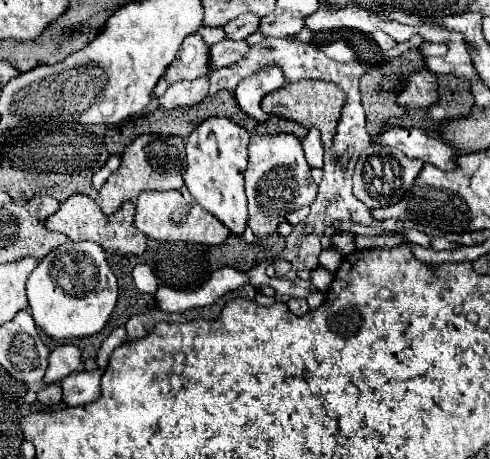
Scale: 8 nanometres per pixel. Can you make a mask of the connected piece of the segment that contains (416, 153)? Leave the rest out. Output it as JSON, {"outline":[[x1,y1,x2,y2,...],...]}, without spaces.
{"outline":[[383,128,383,132,377,134,371,144,399,148,407,158,419,158,441,170,455,168,457,152,453,152,437,136,429,136,417,128]]}

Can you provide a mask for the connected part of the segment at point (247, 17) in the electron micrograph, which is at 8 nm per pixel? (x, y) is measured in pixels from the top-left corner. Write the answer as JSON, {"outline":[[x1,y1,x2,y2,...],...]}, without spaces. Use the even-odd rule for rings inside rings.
{"outline":[[243,14,235,20,231,20,227,26,223,26,225,36,231,40,245,40,249,34,253,34,259,26,259,18,253,14]]}

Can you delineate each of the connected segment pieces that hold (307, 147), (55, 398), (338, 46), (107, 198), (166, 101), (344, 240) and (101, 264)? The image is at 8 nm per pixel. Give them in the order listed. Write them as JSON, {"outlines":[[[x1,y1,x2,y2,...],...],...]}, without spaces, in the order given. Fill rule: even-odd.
{"outlines":[[[311,128,301,144,303,144,303,152,305,152,305,158,307,158,309,166,311,168,321,168,323,166,323,146,321,146,317,128]],[[49,384,43,390,37,392,37,400,41,404,59,404,61,402,61,386,59,384]],[[337,40,337,42,329,42,328,44,320,45,321,51,327,54,329,58,333,60,339,60,339,62,347,62,347,60,355,60,355,54,353,50,343,42,343,40]],[[141,134,137,136,121,154,121,164,117,168,117,172,113,172,107,182,103,184,103,188,99,190,101,196,101,210,103,214,111,216,125,200,135,202,137,196,143,190,177,190,183,186,183,170,185,170,185,142,179,136,163,136,163,134]],[[199,76,195,80,181,80,169,86,165,96,159,98,159,104,163,104,163,108,167,110,195,106,207,96,207,92,209,92,209,76]],[[343,232,343,234,335,234,335,236,331,236,335,250,339,250,341,254,349,254,351,250,355,250,353,238,355,238,355,236,353,236,351,232]],[[69,240,51,250,29,274,27,296,35,324,51,338,91,336,105,326,117,304,117,278,99,244]]]}

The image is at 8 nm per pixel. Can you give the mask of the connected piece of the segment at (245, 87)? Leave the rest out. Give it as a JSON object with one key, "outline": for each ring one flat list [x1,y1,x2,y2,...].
{"outline":[[269,66,267,70,261,70,237,84,235,88,237,104,247,116,255,118,257,124,263,126,267,120,267,114,261,112,261,100,267,92,273,92,275,88,281,88,283,84,285,84,283,72,277,66]]}

